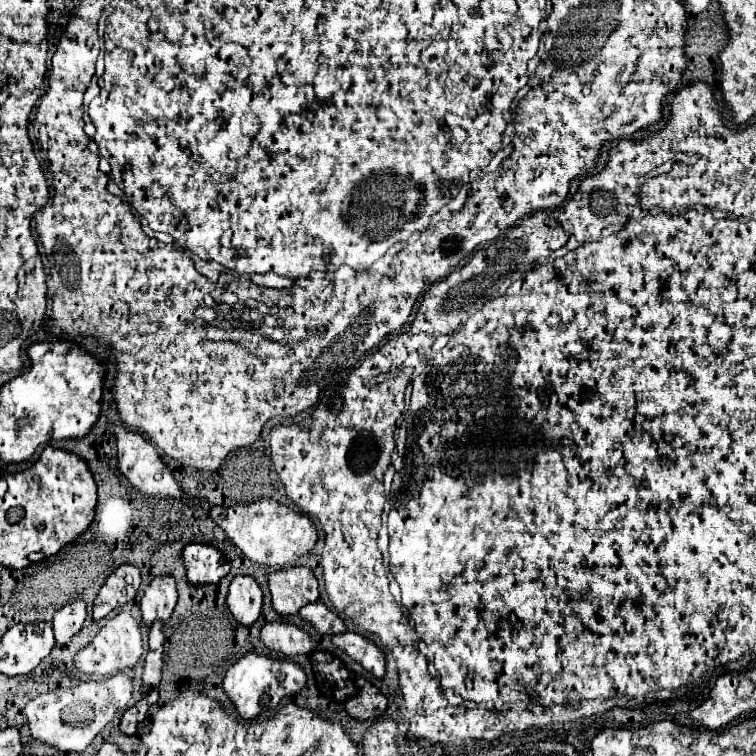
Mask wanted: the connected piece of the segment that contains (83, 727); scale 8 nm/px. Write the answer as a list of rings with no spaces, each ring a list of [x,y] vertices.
[[[117,673],[99,681],[81,683],[73,689],[55,689],[43,693],[37,699],[29,701],[25,707],[25,717],[29,721],[31,735],[61,751],[85,751],[97,737],[97,733],[115,717],[115,713],[127,707],[131,691],[131,677],[127,677],[125,673]]]

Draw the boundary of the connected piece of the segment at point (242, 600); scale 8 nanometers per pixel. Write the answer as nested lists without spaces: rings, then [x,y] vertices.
[[[237,575],[229,585],[227,607],[241,625],[253,625],[261,613],[263,591],[253,577]]]

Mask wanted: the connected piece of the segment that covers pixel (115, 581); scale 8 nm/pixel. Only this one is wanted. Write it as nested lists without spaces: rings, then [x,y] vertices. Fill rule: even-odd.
[[[121,565],[117,567],[103,583],[97,599],[95,599],[95,605],[93,605],[93,619],[99,621],[103,617],[107,617],[113,609],[129,603],[137,589],[139,589],[139,583],[141,583],[141,575],[139,575],[139,569],[133,567],[133,565]],[[127,577],[133,577],[131,581],[127,581]]]

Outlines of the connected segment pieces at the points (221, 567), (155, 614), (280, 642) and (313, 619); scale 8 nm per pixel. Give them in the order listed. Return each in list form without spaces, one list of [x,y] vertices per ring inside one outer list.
[[[187,545],[183,549],[187,579],[193,585],[219,583],[229,571],[231,561],[211,545]]]
[[[161,575],[155,577],[141,599],[141,615],[143,623],[151,625],[153,621],[161,619],[167,621],[173,613],[173,607],[177,603],[177,589],[175,589],[175,579],[171,575]]]
[[[265,623],[261,629],[261,639],[269,649],[281,651],[289,657],[317,649],[311,635],[293,623]]]
[[[315,601],[315,603],[305,605],[299,611],[299,615],[303,619],[307,619],[323,635],[337,635],[337,633],[345,633],[347,631],[343,619],[337,613],[333,613],[323,601]]]

